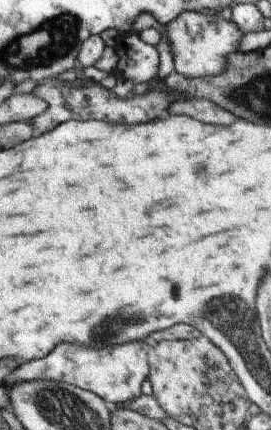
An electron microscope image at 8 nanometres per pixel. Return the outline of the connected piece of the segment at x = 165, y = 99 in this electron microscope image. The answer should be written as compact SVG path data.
M52 79L40 81L34 85L32 95L40 97L46 103L46 109L31 119L30 125L40 133L50 131L59 123L68 120L98 120L108 121L108 123L142 123L142 121L152 121L155 119L167 118L168 105L180 97L180 91L152 89L143 94L134 94L125 99L118 98L111 90L105 89L98 82L88 83L88 85L78 86L71 82L57 82Z

